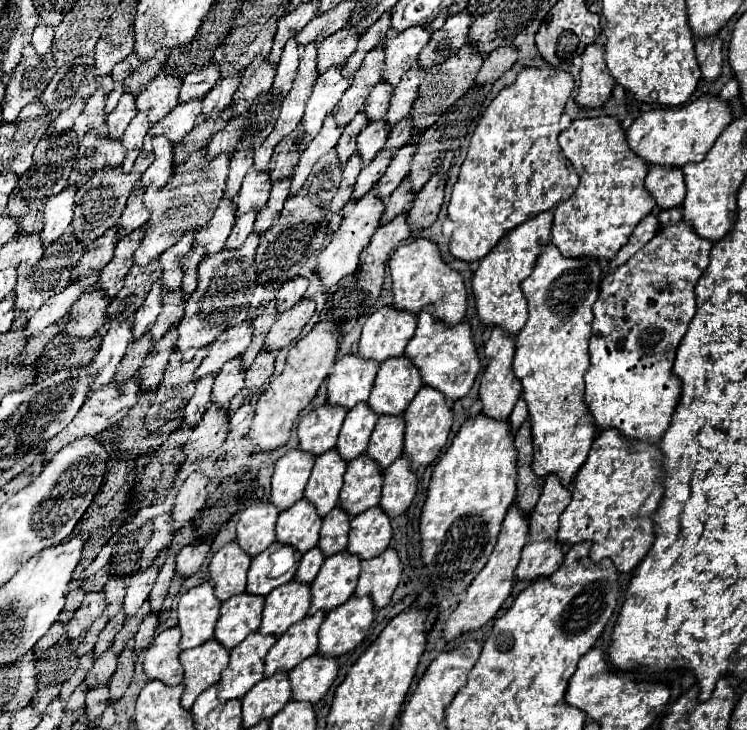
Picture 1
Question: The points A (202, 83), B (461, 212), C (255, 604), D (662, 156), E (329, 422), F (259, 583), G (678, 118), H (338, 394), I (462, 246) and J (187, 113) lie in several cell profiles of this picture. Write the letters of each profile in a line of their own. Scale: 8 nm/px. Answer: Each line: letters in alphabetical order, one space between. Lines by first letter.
A
B I
C
D G
E
F
H
J

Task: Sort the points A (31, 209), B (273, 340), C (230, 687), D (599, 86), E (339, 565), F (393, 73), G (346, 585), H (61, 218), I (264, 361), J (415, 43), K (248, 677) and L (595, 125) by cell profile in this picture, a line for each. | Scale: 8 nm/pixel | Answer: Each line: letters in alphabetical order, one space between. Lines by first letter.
A
B
C K
D
E G
F J
H
I
L

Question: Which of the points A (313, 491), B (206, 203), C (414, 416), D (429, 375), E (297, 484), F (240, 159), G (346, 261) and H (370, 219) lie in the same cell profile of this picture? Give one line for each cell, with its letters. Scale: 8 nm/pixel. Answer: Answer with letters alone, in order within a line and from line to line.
A
B
C
D
E
F
G H

